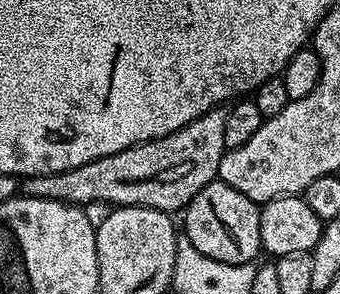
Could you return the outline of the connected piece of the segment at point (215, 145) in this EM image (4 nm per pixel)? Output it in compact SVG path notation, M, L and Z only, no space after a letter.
M217 106L176 132L145 144L135 144L113 156L98 158L58 174L21 179L19 191L30 198L57 200L63 204L85 206L102 204L122 208L153 208L176 214L212 180L217 179L220 159L226 151L225 124L228 111Z

